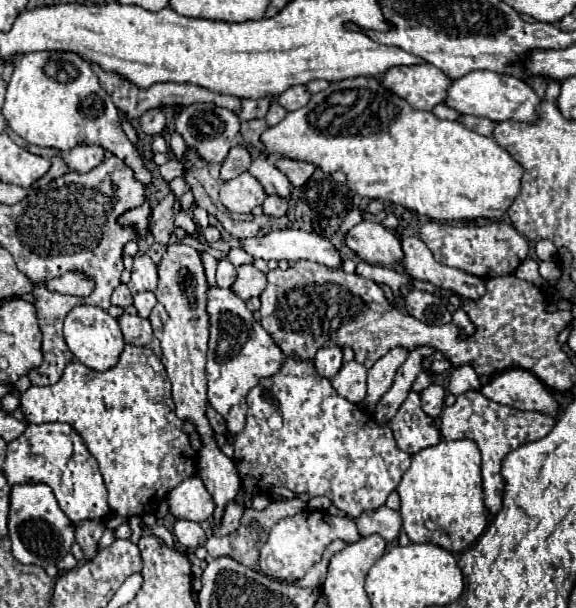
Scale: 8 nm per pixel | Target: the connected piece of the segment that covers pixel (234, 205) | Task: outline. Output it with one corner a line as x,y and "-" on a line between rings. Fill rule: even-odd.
243,172
237,178
221,184
219,200
229,212
249,214
255,206
261,206
261,202
265,200
265,192
249,172

